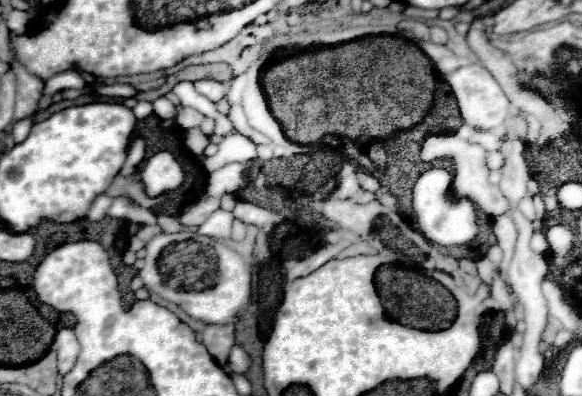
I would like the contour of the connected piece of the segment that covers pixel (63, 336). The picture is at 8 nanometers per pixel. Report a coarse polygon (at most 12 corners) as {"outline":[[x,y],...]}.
{"outline":[[71,328],[55,334],[51,350],[57,352],[59,372],[67,374],[79,354]]}

